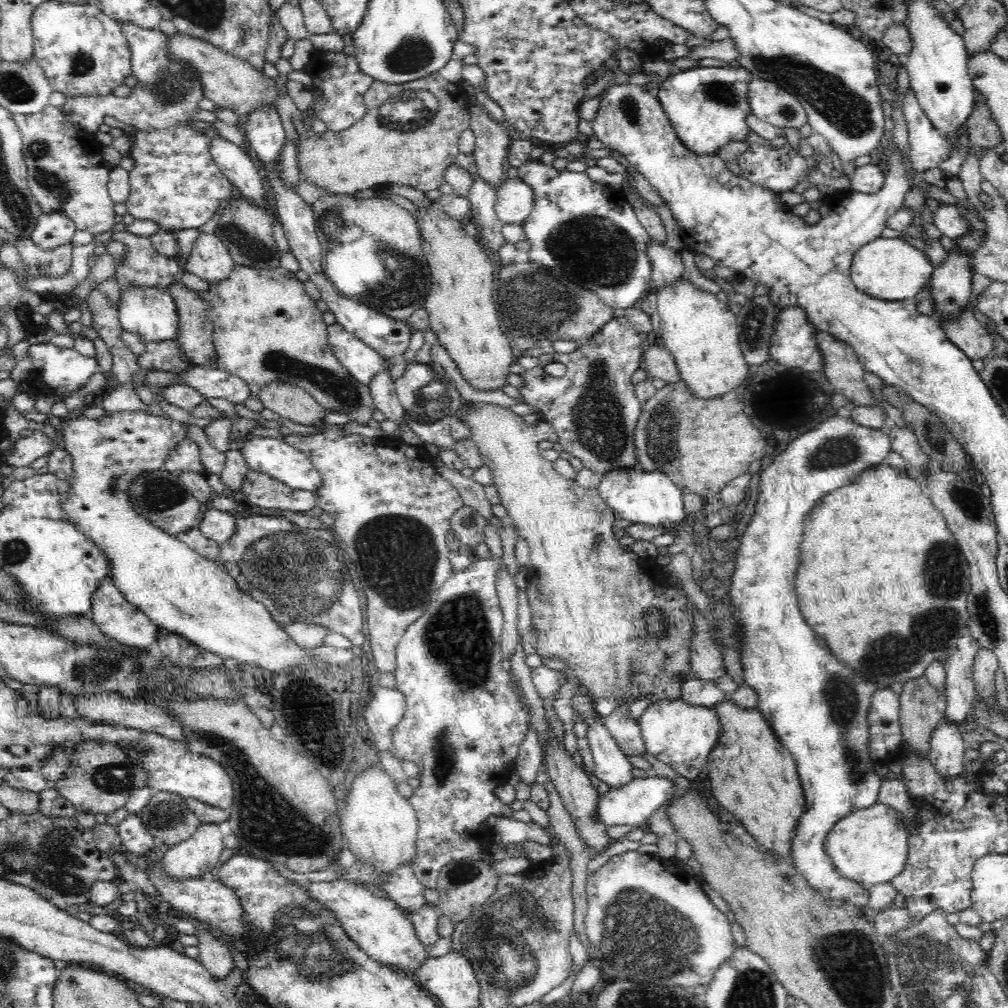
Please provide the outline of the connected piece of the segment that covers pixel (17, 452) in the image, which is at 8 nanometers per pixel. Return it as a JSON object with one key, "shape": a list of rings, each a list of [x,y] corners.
{"shape":[[[34,431],[31,436],[19,437],[13,443],[13,450],[4,456],[3,464],[18,468],[18,466],[30,466],[34,460],[46,456],[54,450],[52,440],[42,432]]]}

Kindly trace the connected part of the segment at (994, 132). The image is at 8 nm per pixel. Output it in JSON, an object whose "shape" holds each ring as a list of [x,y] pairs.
{"shape":[[[975,103],[967,120],[967,132],[972,145],[992,149],[1003,142],[999,124],[986,103]]]}

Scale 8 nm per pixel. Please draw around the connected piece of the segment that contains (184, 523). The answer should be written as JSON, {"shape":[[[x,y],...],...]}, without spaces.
{"shape":[[[165,468],[154,472],[142,472],[140,476],[136,476],[136,480],[128,488],[128,495],[136,512],[168,534],[179,535],[192,529],[198,524],[202,515],[198,500],[186,490],[178,475]]]}

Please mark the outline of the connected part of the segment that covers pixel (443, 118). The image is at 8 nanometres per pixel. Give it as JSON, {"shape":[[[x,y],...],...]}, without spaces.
{"shape":[[[439,72],[430,74],[421,79],[413,80],[409,83],[402,83],[401,85],[393,85],[388,83],[382,83],[379,81],[374,81],[370,88],[363,95],[363,101],[366,107],[366,114],[357,122],[354,123],[346,131],[337,132],[334,134],[332,131],[326,131],[322,134],[312,134],[312,136],[302,136],[300,138],[299,145],[297,146],[297,163],[299,166],[299,173],[306,182],[311,182],[318,186],[318,188],[323,188],[326,194],[339,194],[339,195],[353,195],[362,190],[368,190],[368,188],[375,188],[379,184],[394,184],[400,185],[402,188],[404,186],[411,186],[416,188],[416,190],[422,190],[426,193],[429,190],[438,189],[438,186],[442,186],[446,182],[444,178],[444,173],[446,168],[451,164],[454,164],[454,158],[458,154],[458,140],[460,140],[460,134],[469,128],[470,124],[470,104],[469,95],[464,90],[460,90],[458,85],[446,82],[446,79],[440,76]]]}

